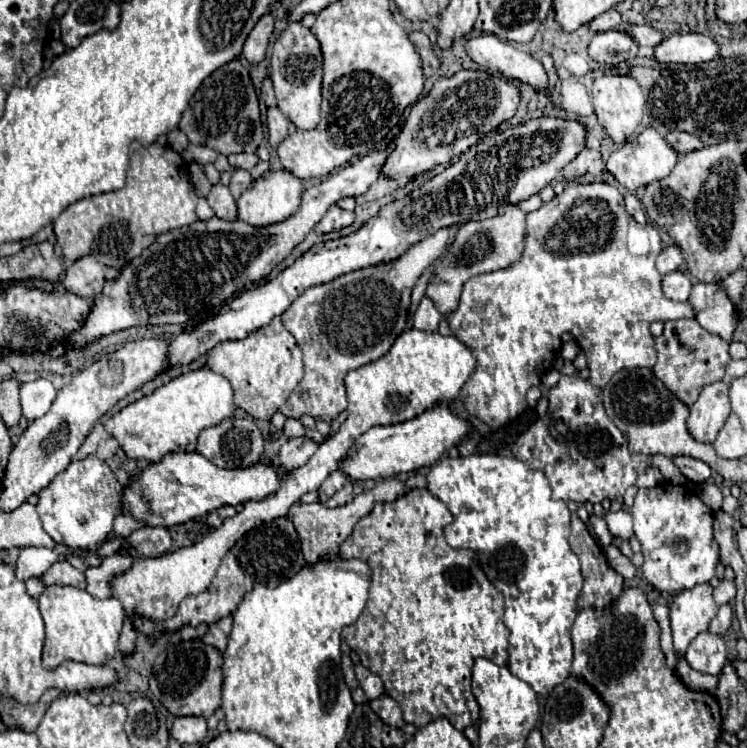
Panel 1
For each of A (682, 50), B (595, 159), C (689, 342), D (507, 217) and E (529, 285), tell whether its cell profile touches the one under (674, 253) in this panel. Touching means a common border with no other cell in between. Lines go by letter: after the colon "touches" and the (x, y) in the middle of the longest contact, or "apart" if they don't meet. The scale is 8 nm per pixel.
A: apart
B: apart
C: apart
D: apart
E: touches (655, 261)

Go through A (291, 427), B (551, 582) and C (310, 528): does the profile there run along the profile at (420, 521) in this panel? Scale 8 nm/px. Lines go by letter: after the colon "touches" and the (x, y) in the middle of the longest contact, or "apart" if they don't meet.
A: apart
B: touches (479, 566)
C: touches (367, 515)

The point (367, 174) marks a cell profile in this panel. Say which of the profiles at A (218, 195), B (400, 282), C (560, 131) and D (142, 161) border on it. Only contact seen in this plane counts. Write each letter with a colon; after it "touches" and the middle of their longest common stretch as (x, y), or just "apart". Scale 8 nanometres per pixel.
A: touches (225, 219)
B: apart
C: touches (244, 290)
D: touches (155, 240)

